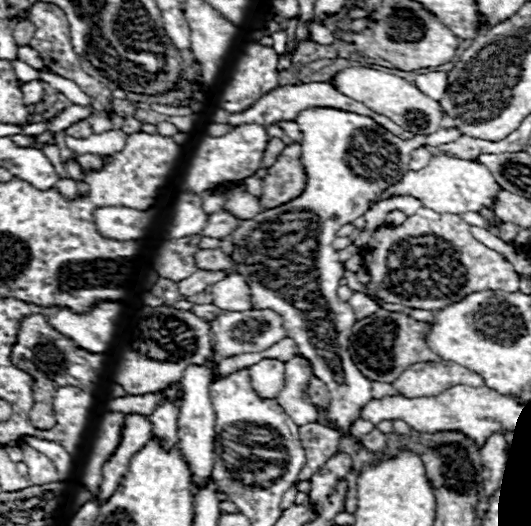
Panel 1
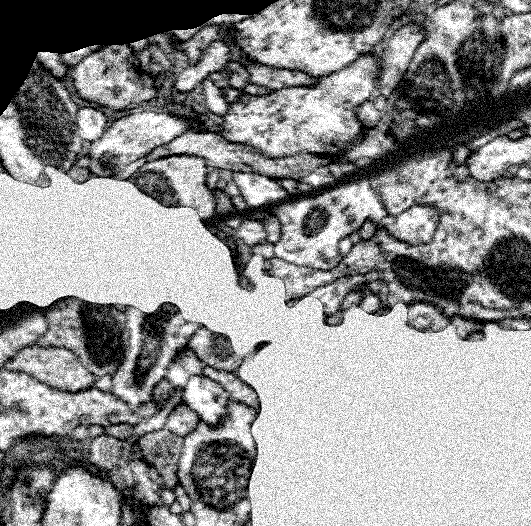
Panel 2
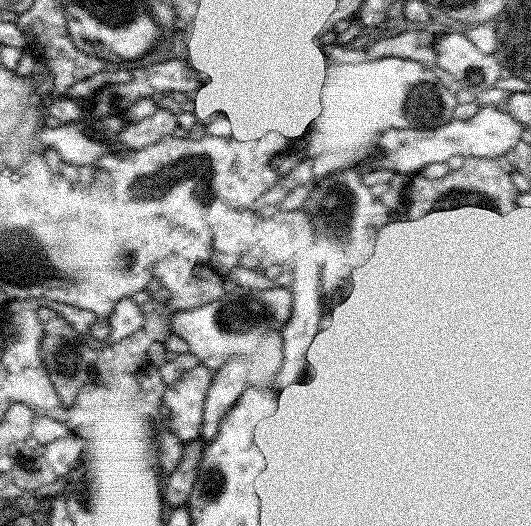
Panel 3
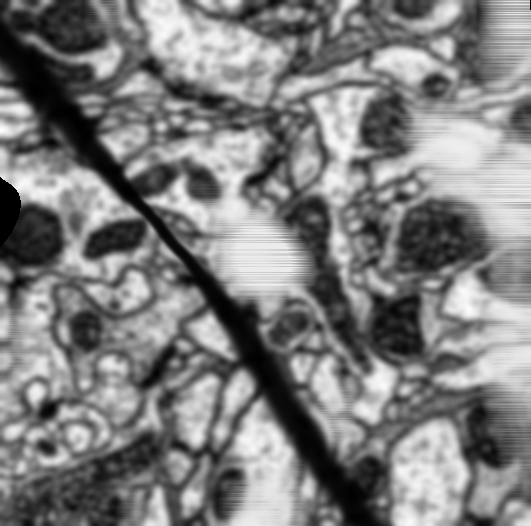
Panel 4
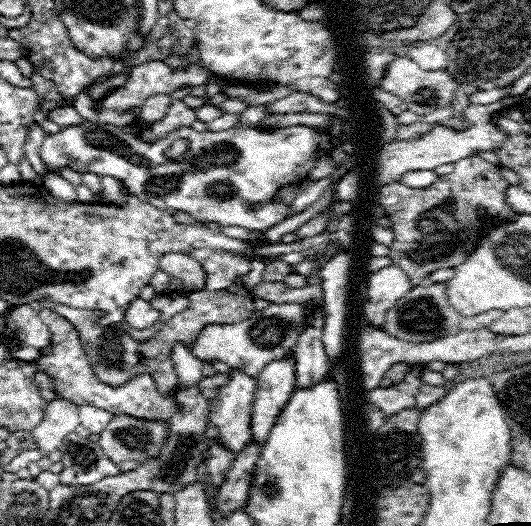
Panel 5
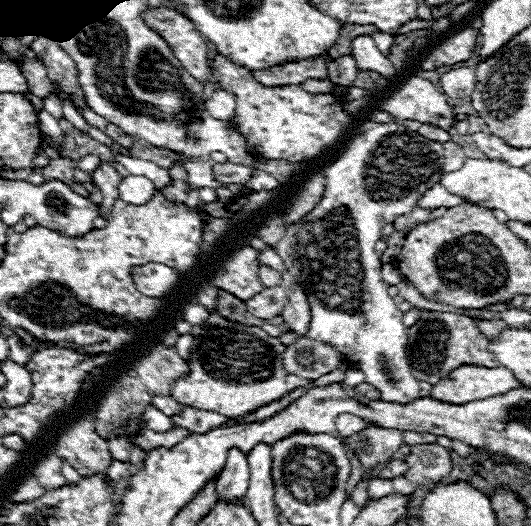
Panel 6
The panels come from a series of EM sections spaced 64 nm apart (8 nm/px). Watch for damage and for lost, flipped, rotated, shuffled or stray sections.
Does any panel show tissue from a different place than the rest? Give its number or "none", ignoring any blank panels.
none

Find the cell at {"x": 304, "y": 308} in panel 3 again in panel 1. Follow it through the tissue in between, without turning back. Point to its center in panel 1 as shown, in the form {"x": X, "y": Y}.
{"x": 196, "y": 427}

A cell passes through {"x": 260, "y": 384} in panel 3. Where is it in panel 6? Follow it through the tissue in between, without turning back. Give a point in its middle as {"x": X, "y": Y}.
{"x": 234, "y": 483}

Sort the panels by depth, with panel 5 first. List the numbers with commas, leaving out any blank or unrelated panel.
5, 3, 4, 1, 2, 6

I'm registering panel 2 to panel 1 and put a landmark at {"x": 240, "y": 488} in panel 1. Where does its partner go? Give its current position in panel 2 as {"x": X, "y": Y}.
{"x": 231, "y": 507}

